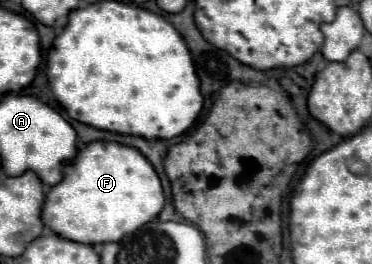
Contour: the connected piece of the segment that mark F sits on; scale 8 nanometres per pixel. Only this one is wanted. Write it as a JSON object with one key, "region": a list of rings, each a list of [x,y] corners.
{"region":[[[95,140],[89,142],[83,150],[79,150],[71,162],[63,164],[63,180],[49,190],[41,210],[41,220],[57,236],[93,246],[111,240],[122,240],[134,233],[135,228],[141,228],[143,224],[151,222],[161,212],[164,204],[161,180],[153,166],[149,164],[149,160],[137,148],[107,140]]]}

